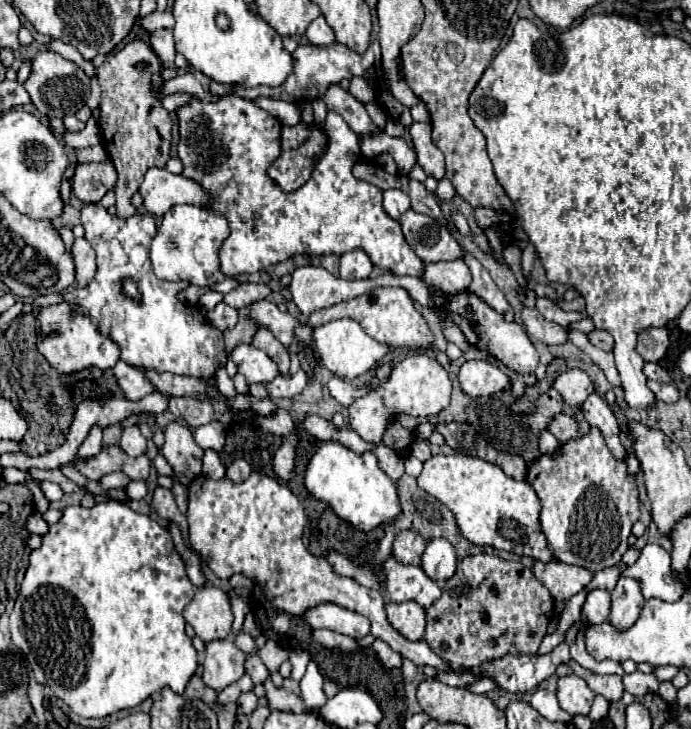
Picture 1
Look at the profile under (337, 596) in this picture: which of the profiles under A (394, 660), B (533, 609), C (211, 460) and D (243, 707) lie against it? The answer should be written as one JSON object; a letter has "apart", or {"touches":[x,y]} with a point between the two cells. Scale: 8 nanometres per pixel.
{"A":{"touches":[389,646]},"B":{"touches":[436,654]},"C":{"touches":[212,478]},"D":"apart"}

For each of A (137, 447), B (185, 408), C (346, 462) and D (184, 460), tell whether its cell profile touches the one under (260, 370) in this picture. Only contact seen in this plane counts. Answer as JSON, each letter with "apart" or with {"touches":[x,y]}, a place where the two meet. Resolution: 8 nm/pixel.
{"A":"apart","B":"apart","C":"apart","D":"apart"}

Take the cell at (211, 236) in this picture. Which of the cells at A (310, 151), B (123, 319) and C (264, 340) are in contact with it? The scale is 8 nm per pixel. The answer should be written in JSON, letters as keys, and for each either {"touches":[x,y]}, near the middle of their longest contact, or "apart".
{"A":"apart","B":{"touches":[152,266]},"C":"apart"}

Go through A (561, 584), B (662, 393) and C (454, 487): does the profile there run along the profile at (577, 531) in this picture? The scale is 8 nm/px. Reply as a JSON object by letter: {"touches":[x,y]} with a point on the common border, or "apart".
{"A":{"touches":[574,565]},"B":"apart","C":{"touches":[538,518]}}

